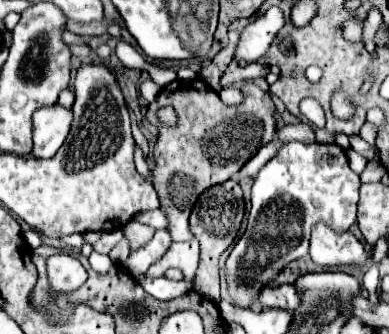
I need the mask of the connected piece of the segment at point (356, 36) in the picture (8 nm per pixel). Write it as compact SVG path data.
M348 18L348 20L342 24L344 40L348 40L348 42L364 42L362 28L364 28L364 20L362 20L362 18Z

